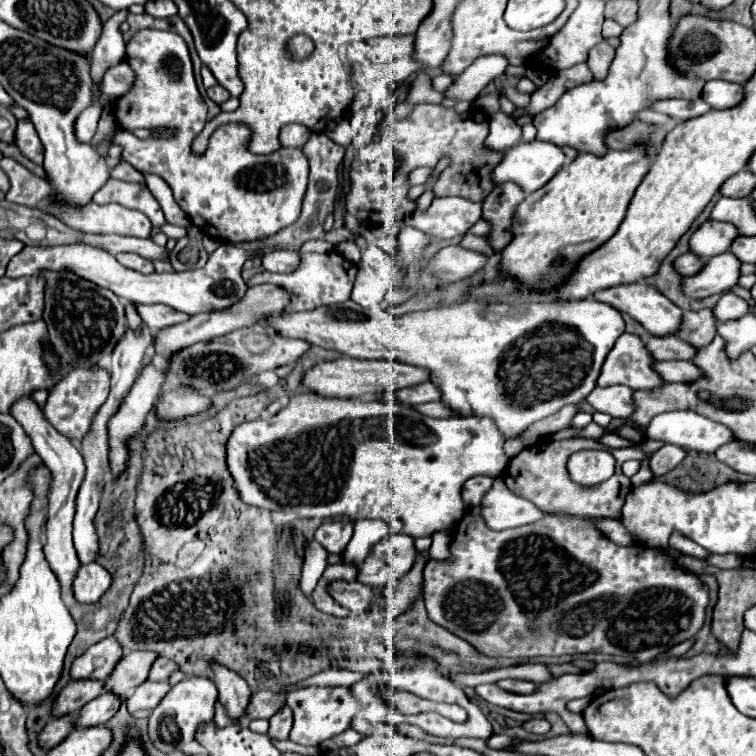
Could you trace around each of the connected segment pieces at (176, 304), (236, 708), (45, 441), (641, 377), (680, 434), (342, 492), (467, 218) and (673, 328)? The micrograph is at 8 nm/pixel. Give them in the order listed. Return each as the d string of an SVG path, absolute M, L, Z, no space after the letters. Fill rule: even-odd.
M60 245L60 247L24 247L18 255L12 257L6 275L8 277L24 277L24 275L40 275L42 271L72 271L80 275L82 279L88 279L96 283L98 287L110 289L118 297L124 297L128 301L136 303L162 303L168 307L174 307L178 311L186 311L190 315L202 313L202 311L218 311L226 309L232 303L240 301L246 293L246 283L240 275L242 265L246 259L250 259L252 251L246 251L236 245L220 245L208 259L208 263L202 269L192 271L172 271L172 273L150 273L142 275L136 273L116 261L114 255L108 251L102 251L98 247L88 245Z
M212 665L212 669L214 669L214 683L220 695L218 699L226 707L226 715L232 721L242 721L242 717L246 715L246 707L250 703L250 695L252 695L248 683L226 667Z
M28 397L20 399L14 403L12 407L12 417L24 427L24 431L30 435L32 445L36 449L36 453L40 455L44 467L50 471L52 481L48 487L48 523L46 523L46 543L44 543L44 557L50 565L50 569L56 573L60 587L62 587L62 599L66 601L74 601L72 595L72 579L76 577L76 571L80 567L80 561L76 557L74 545L72 545L72 519L74 519L74 507L76 507L76 493L78 487L84 481L84 457L80 455L80 451L72 445L70 439L64 439L64 435L60 435L54 427L48 425L48 421L42 415L42 409Z
M624 333L604 361L598 387L628 385L630 389L654 389L662 383L660 375L652 369L652 357L640 337Z
M670 411L670 415L656 415L646 427L646 437L704 453L714 453L720 445L734 439L728 427L714 423L696 411Z
M306 391L298 393L290 399L288 407L284 407L280 413L276 413L270 419L256 419L250 423L242 423L234 429L230 441L228 441L228 469L236 481L236 489L240 491L240 497L244 503L256 505L260 509L268 511L284 511L284 513L294 513L296 517L302 519L334 519L334 517L348 517L350 521L358 519L382 519L390 525L394 533L406 533L410 537L426 537L436 531L454 527L464 513L468 511L468 505L462 501L460 491L466 479L474 475L498 475L506 467L506 455L504 455L504 435L500 435L496 423L486 417L452 417L452 419L432 419L426 415L418 415L414 407L400 405L400 401L388 397L386 401L372 401L364 403L358 399L332 399L332 397L322 397L318 393Z
M434 197L426 211L414 211L400 227L410 225L438 239L462 239L482 217L482 203L460 197Z
M628 283L628 285L616 285L616 287L608 287L604 291L598 291L594 295L596 301L604 301L608 305L612 305L614 309L628 313L632 319L636 319L638 323L642 323L644 329L648 329L654 336L664 337L666 335L674 335L681 323L682 311L676 307L670 299L666 299L656 287L648 285L648 283Z

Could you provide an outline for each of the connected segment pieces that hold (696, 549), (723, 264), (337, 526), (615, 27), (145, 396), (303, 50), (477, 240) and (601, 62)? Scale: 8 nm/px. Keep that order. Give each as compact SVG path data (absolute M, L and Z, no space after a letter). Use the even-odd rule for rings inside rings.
M672 533L672 537L670 537L670 547L676 549L676 551L680 551L680 553L694 555L694 557L698 557L698 559L710 557L708 551L704 551L704 549L702 549L700 545L696 545L694 541L688 541L688 539L686 539L684 535L680 535L680 533Z
M722 253L712 257L700 273L684 279L684 293L696 299L714 293L726 293L738 283L738 277L740 261L732 253Z
M328 521L316 529L314 539L318 543L322 543L328 549L328 553L340 553L346 549L348 541L352 539L352 533L354 533L354 523L350 523L350 521Z
M606 19L604 21L604 27L602 27L602 35L604 39L610 39L610 37L620 37L624 31L624 27L620 23L616 23L614 19Z
M154 363L142 365L140 367L140 375L136 377L136 383L130 387L128 395L124 395L118 411L112 415L112 421L108 421L108 447L110 447L110 469L112 469L112 477L120 477L126 467L128 467L128 459L130 459L130 441L134 437L138 437L146 425L146 415L154 409L154 401L160 395L160 387L166 381L168 375L168 367L158 369Z
M296 35L294 39L290 39L290 51L294 51L294 55L296 57L306 57L306 55L310 55L312 53L312 43L310 43L310 39L308 37L304 37L304 35Z
M468 233L468 235L462 239L460 245L466 247L466 249L472 249L472 251L480 251L480 253L484 253L484 255L488 255L488 257L494 253L492 247L490 247L490 243L488 243L488 239L486 239L486 237L478 237L478 235L474 235L474 233Z
M600 41L596 47L590 49L588 67L594 73L594 79L604 79L608 75L612 59L614 59L614 47L610 47L606 41Z

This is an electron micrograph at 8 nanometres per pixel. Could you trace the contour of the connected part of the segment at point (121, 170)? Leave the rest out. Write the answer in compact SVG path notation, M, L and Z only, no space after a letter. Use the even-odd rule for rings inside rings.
M118 163L114 169L112 169L112 179L120 179L120 181L128 181L128 183L146 183L144 181L144 175L140 171L136 171L130 163Z

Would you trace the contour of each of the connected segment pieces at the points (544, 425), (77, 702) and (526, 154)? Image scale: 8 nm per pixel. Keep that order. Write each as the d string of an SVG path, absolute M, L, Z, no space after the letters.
M568 405L564 409L560 409L558 413L536 421L532 427L526 429L526 433L522 435L524 445L532 445L532 439L536 439L538 435L552 435L560 429L566 429L570 425L570 421L574 419L574 415L580 411L580 405Z
M76 679L70 681L58 695L54 703L54 717L58 715L70 715L78 713L80 707L84 707L88 701L96 699L104 693L104 683L96 679Z
M528 141L508 149L502 161L492 171L494 185L512 181L522 187L522 191L534 193L544 187L564 165L564 153L554 143Z

